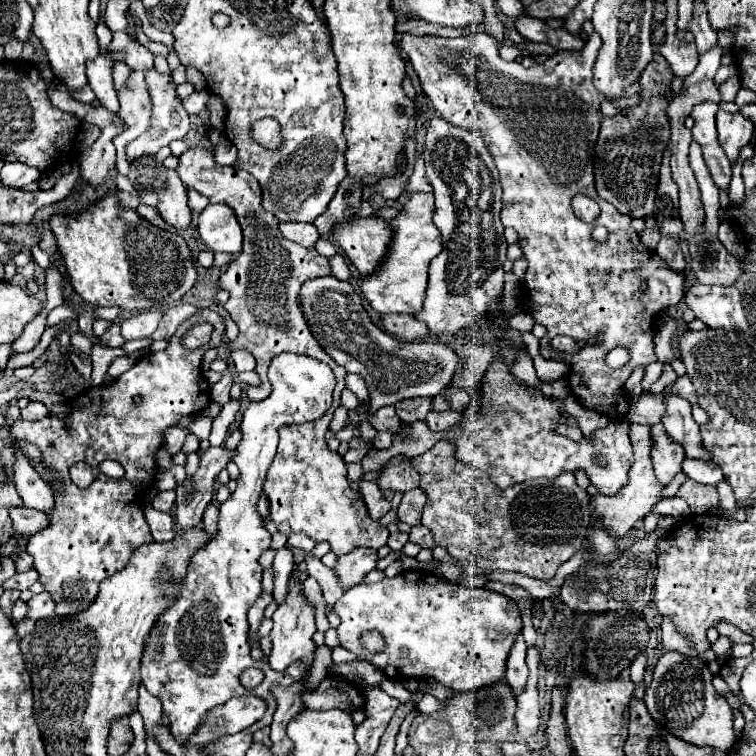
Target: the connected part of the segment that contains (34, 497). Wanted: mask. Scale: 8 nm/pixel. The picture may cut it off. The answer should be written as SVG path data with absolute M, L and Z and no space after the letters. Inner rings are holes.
M13 443L15 451L15 485L27 507L35 507L37 511L49 511L53 507L53 491L51 487L37 475L31 467L23 451L17 443Z

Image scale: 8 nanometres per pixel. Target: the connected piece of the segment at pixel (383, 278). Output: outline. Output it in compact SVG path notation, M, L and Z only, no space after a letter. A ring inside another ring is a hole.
M413 193L407 203L403 205L403 209L397 213L397 217L393 217L389 221L391 229L393 229L393 237L389 243L389 249L383 257L383 261L379 261L377 269L371 275L361 277L361 291L367 297L369 305L377 311L377 313L409 313L413 315L415 311L421 309L423 301L425 301L425 291L427 291L427 269L429 263L435 255L439 255L441 251L441 233L437 229L437 225L433 223L433 193Z

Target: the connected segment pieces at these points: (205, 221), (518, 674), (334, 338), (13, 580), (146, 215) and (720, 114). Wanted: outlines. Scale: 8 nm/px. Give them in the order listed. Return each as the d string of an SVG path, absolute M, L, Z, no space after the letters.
M225 203L207 205L197 219L199 239L213 253L225 251L237 255L243 247L243 231L233 209Z
M517 633L517 639L515 639L511 653L509 653L509 659L507 659L507 671L505 671L505 677L507 677L509 685L515 689L515 695L527 683L525 651L527 651L527 645L525 645L525 639L523 639L523 633Z
M335 277L309 279L301 285L297 301L319 345L349 373L363 377L369 389L369 413L401 399L435 397L463 369L463 359L443 343L403 343L373 325L361 305L361 297L347 281Z
M29 569L29 571L23 573L15 573L15 575L3 583L3 588L25 591L29 589L33 583L38 581L38 577L38 573L35 569Z
M143 205L141 207L141 217L143 219L147 219L149 223L153 223L153 225L157 225L157 227L161 227L161 229L165 229L165 225L163 225L163 217L159 215L159 211L155 209L155 207L149 207L149 205Z
M719 109L717 111L717 131L719 131L721 147L725 149L731 163L735 163L739 149L751 141L755 125L751 119L743 117L741 111L727 113L727 111Z

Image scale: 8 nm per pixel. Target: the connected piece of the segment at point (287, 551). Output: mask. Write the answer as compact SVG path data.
M291 547L279 549L277 555L275 555L275 563L273 563L273 571L275 571L273 599L277 603L283 603L285 601L285 595L287 595L287 579L289 579L289 573L293 569L295 569L295 563L293 563L293 551L291 551Z

